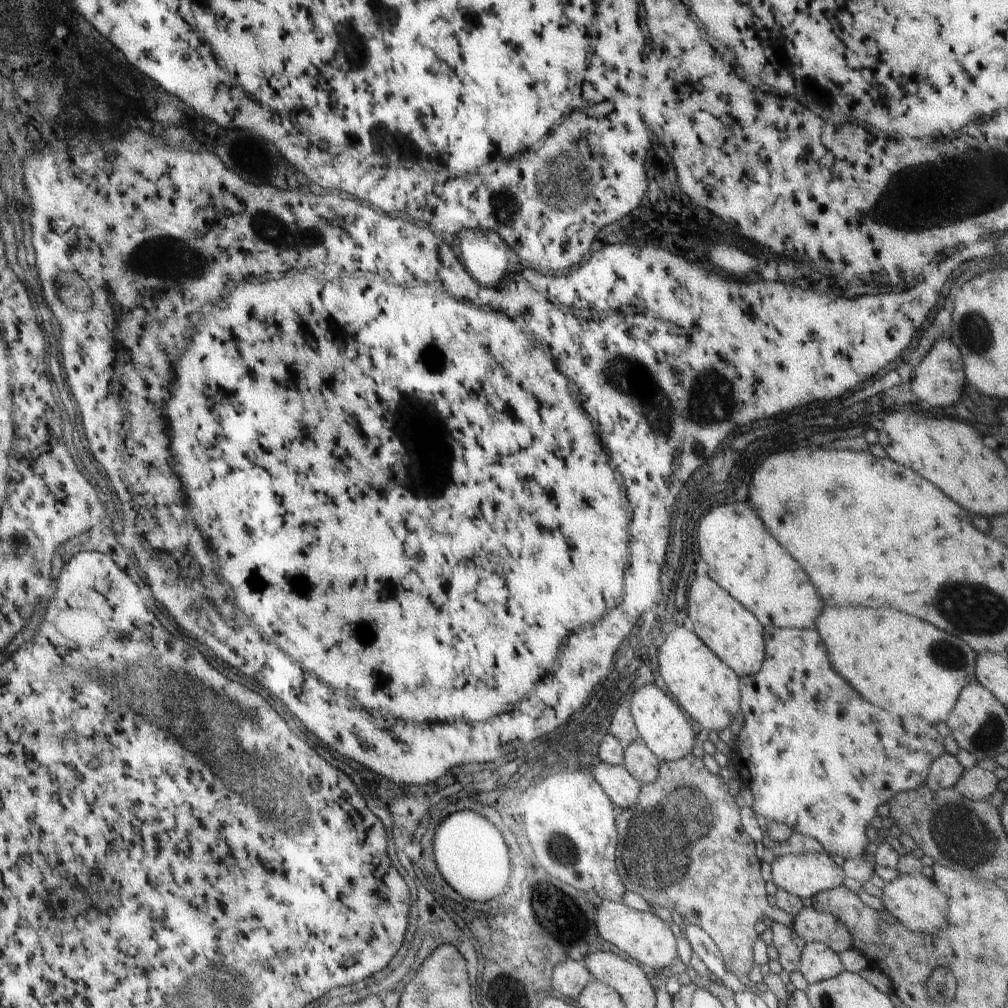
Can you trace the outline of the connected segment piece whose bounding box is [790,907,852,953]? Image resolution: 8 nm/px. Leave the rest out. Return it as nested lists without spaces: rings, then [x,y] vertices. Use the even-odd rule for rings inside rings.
[[[803,907],[793,918],[791,930],[806,943],[823,943],[836,953],[852,947],[847,929],[826,912]]]

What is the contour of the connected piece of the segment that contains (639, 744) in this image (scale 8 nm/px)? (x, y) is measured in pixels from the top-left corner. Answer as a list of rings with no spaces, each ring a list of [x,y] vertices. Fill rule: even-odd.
[[[635,740],[624,747],[621,764],[641,785],[655,780],[661,763],[662,760],[653,756],[641,740]]]

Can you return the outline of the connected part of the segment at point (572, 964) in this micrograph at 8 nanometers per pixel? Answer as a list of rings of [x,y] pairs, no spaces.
[[[563,960],[553,968],[551,982],[557,995],[575,998],[585,988],[591,976],[583,962]]]

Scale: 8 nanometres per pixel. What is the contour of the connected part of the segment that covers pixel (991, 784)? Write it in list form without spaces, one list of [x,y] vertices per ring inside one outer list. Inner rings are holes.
[[[976,765],[963,769],[962,775],[955,781],[954,787],[962,797],[972,801],[987,799],[997,788],[998,779],[993,771],[987,771]]]

